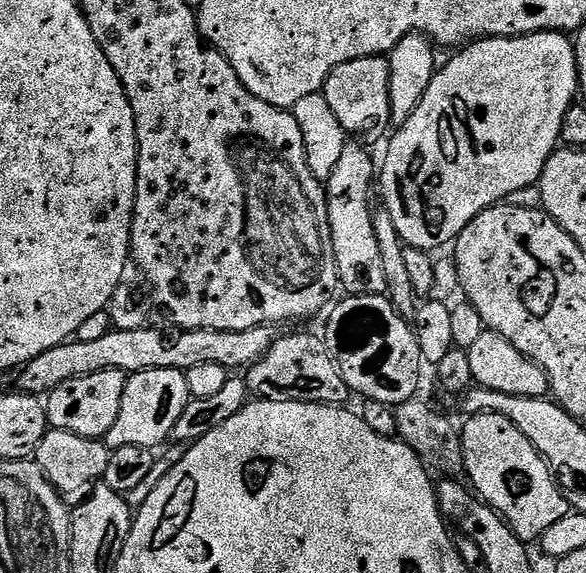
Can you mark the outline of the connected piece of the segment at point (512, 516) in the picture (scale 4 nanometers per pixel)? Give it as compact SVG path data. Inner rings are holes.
M472 414L465 420L460 433L465 477L470 478L473 493L509 524L520 541L537 543L556 520L568 513L567 500L558 488L550 465L542 459L542 453L531 444L528 436L504 416Z

